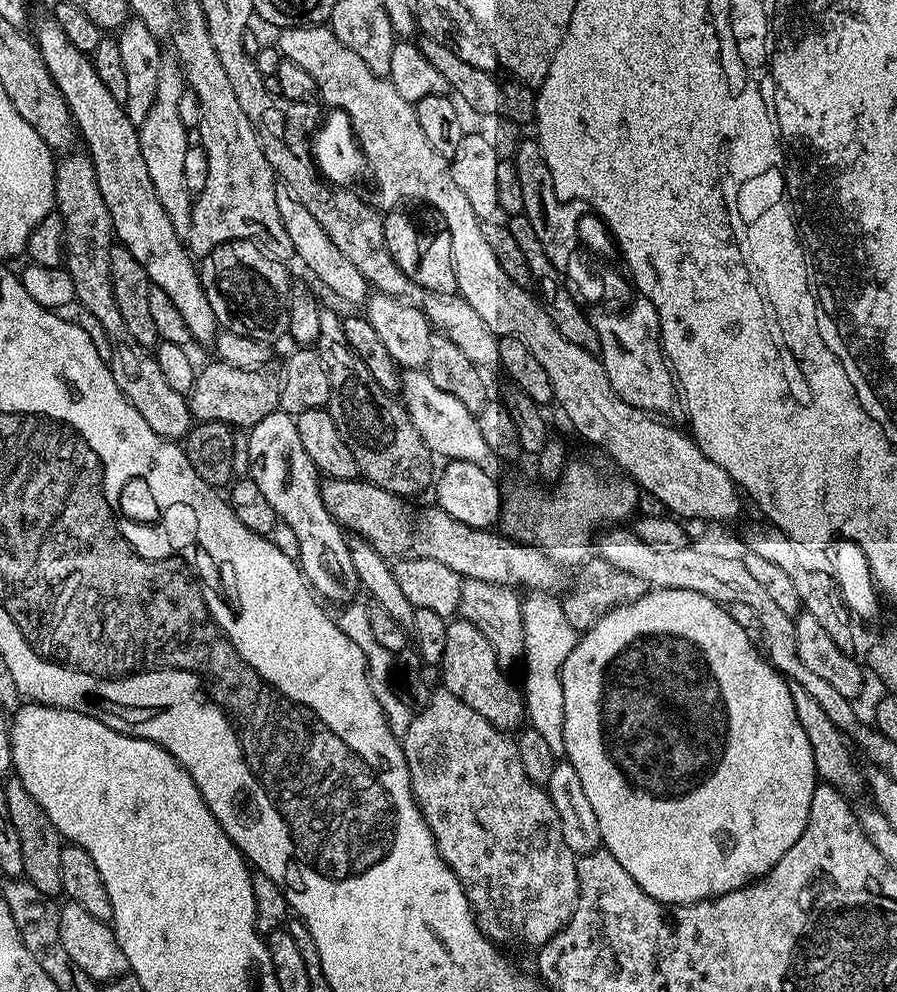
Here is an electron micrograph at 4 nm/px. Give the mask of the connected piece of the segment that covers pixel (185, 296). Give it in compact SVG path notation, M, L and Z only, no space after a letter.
M54 18L37 22L34 39L37 50L46 62L46 70L50 70L50 78L54 78L66 106L72 111L74 128L79 139L81 136L88 143L86 155L94 166L98 190L102 190L102 202L106 202L106 210L110 210L115 239L128 248L130 254L134 254L134 258L138 258L138 263L146 270L148 281L152 286L163 290L170 297L170 302L174 302L175 308L182 313L186 326L190 326L193 341L197 345L199 343L211 345L218 331L216 315L214 310L210 310L210 302L206 298L206 290L200 281L197 265L181 233L174 230L170 218L166 218L166 210L162 210L162 204L158 202L158 194L154 194L154 182L150 182L150 173L146 171L146 161L142 158L138 125L130 122L128 111L124 109L121 100L114 98L110 90L102 86L102 78L98 78L98 70L94 70L89 53L80 52L78 46L73 46L70 38L66 38L66 33L62 31L62 26L58 26Z

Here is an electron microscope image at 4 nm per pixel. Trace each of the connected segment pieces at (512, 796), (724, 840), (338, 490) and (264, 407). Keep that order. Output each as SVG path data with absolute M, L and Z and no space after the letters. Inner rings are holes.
M436 690L425 708L413 715L402 743L416 805L438 846L440 857L460 879L481 932L493 944L505 949L538 950L550 942L574 914L578 898L578 857L562 838L558 810L547 791L526 778L515 739L486 722L486 718L466 706L462 698L447 690Z
M654 588L645 591L629 604L618 604L610 609L595 626L583 633L560 671L564 756L567 763L578 770L582 790L586 790L590 806L594 806L594 818L598 818L603 847L622 862L622 870L634 878L641 890L669 906L695 904L698 900L743 888L765 876L778 858L782 858L782 854L802 838L802 830L806 830L810 818L810 798L814 798L818 783L814 750L810 750L810 738L806 738L806 730L802 730L802 722L798 722L796 717L789 681L768 663L757 645L757 649L752 645L747 630L728 612L731 611L725 605L694 590Z
M363 478L321 479L320 493L326 510L341 528L370 542L370 546L374 546L374 550L386 558L434 558L434 562L450 566L450 570L454 570L464 580L492 582L528 594L556 594L564 584L565 569L540 548L507 540L506 537L499 536L496 530L466 526L466 522L450 518L450 514L446 514L446 510L439 506L412 509L405 497L382 490Z
M211 362L205 368L201 367L196 374L196 381L190 393L192 415L197 421L220 420L223 424L236 430L253 428L266 414L277 411L280 406L280 380L271 376L268 370L238 370L228 364Z

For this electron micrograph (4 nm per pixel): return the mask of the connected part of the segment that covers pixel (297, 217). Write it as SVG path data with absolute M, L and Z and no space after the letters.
M277 187L276 197L278 198L278 215L282 218L282 226L286 226L286 234L290 234L295 259L297 261L300 259L312 271L313 278L311 279L317 285L318 283L325 284L338 299L345 300L348 304L363 305L370 295L370 289L366 278L358 274L354 262L350 262L350 258L346 258L346 254L342 254L342 250L338 250L334 242L330 242L330 234L326 234L326 230L322 230L322 226L314 222L314 214L310 214L310 210L306 210L306 206L298 202L298 198L289 188Z

